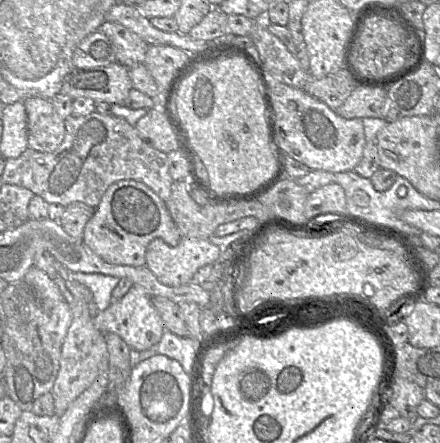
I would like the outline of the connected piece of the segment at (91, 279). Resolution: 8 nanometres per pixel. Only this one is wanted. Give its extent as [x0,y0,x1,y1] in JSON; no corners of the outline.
[70,272,120,311]

